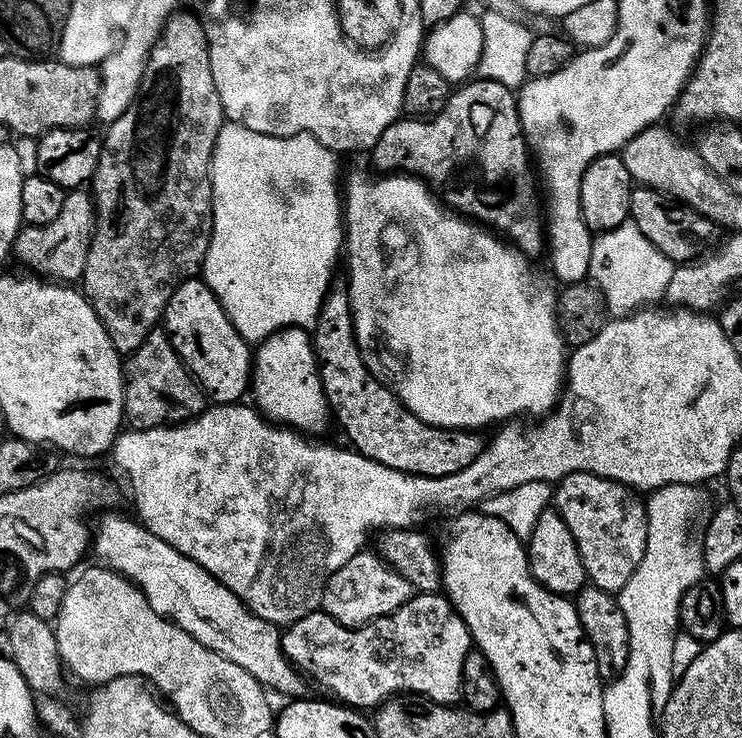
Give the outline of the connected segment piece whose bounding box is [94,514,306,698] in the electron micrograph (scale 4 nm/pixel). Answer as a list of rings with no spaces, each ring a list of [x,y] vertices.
[[[116,514],[101,515],[104,517],[101,518],[100,525],[97,528],[95,525],[94,528],[94,552],[96,548],[96,556],[100,559],[97,561],[103,567],[111,568],[112,571],[119,572],[127,580],[131,580],[158,615],[166,617],[182,630],[186,630],[186,634],[190,634],[195,640],[202,642],[202,646],[214,650],[222,658],[242,666],[242,670],[246,670],[246,674],[254,677],[259,684],[264,685],[265,689],[272,691],[273,688],[274,691],[281,692],[284,698],[300,698],[305,695],[305,677],[297,672],[284,657],[284,652],[280,649],[282,632],[277,625],[255,616],[230,589],[222,586],[222,582],[218,582],[218,578],[214,578],[214,574],[210,574],[205,568],[198,566],[198,562],[186,558],[186,554],[174,550],[174,546],[162,542],[162,538],[150,534],[150,530],[145,528],[139,520],[135,518],[127,520],[124,516],[112,515]]]

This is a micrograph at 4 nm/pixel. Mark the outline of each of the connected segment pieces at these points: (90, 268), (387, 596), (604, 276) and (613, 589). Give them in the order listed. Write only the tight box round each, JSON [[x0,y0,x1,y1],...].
[[82,10,226,354],[322,550,413,628],[588,218,673,317],[554,472,646,594]]

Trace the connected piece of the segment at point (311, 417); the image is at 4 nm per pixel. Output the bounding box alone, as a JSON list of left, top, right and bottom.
[250,328,330,434]

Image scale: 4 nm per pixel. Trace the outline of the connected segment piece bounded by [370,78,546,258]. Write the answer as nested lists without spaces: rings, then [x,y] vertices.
[[[481,78],[473,79],[471,82],[461,83],[459,87],[453,91],[452,95],[449,96],[443,110],[437,112],[436,115],[427,118],[401,118],[394,121],[390,126],[386,126],[386,130],[382,130],[382,138],[378,138],[378,142],[370,149],[370,157],[371,156],[372,164],[377,168],[375,170],[377,173],[411,174],[423,180],[437,197],[442,198],[443,203],[447,205],[447,207],[455,210],[459,215],[465,218],[471,218],[473,221],[479,222],[481,225],[495,230],[497,233],[503,234],[525,257],[531,258],[531,256],[536,256],[539,252],[541,255],[541,253],[545,251],[546,224],[542,219],[541,201],[540,204],[536,201],[536,184],[538,188],[538,180],[534,175],[534,164],[530,159],[528,141],[524,139],[524,131],[520,125],[520,110],[513,89],[507,88],[500,82],[484,80]]]

